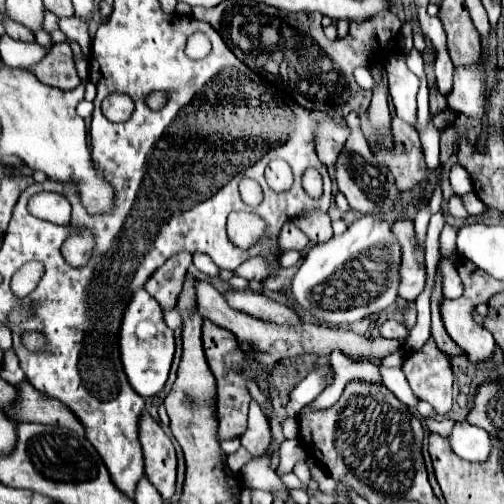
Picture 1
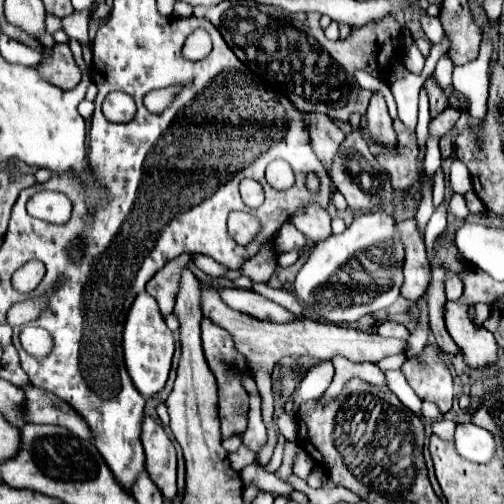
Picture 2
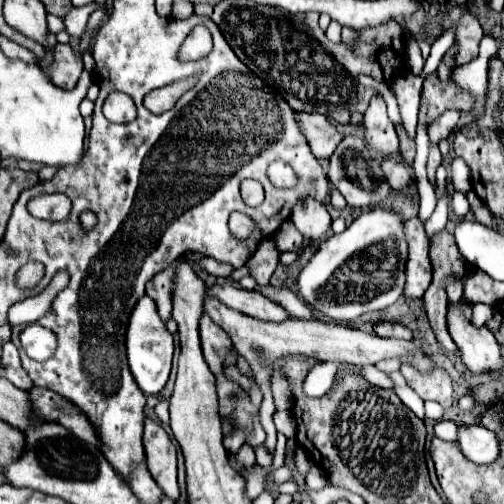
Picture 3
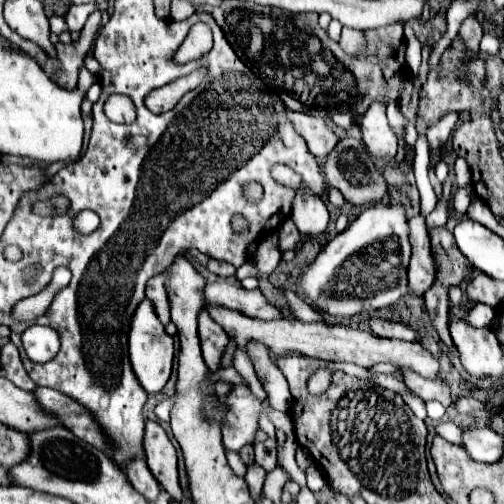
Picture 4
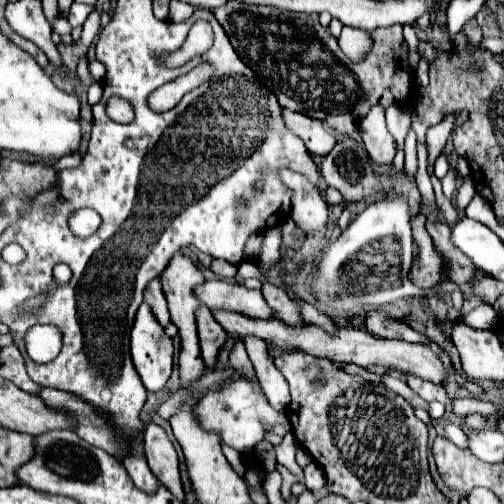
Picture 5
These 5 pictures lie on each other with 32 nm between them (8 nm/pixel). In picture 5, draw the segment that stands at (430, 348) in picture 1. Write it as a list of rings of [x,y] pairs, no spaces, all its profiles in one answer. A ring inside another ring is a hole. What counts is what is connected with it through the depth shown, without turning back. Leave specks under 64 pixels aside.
[[[406,374],[406,384],[426,402],[438,400],[442,404],[450,404],[450,398],[448,398],[444,384],[432,384],[432,382],[426,382],[420,376],[412,376],[412,374]]]

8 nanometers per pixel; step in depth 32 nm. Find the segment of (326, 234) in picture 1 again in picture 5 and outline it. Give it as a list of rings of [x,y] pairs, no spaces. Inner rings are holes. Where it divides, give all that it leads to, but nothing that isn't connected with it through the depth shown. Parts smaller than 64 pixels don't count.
[[[280,168],[278,174],[280,180],[294,192],[290,216],[296,222],[296,226],[304,234],[322,230],[328,222],[328,206],[324,196],[302,174],[290,168]]]

